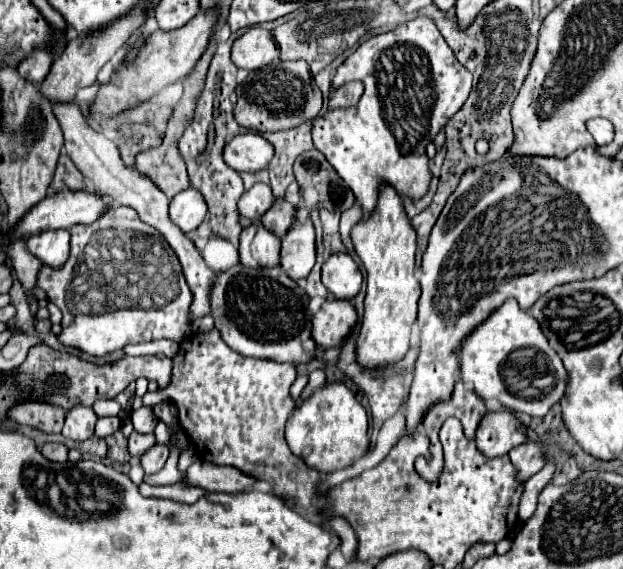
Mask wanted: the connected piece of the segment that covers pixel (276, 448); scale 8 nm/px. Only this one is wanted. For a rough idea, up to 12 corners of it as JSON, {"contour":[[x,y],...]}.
{"contour":[[214,328],[180,344],[168,388],[202,460],[268,480],[322,520],[320,474],[284,440],[294,364]]}

